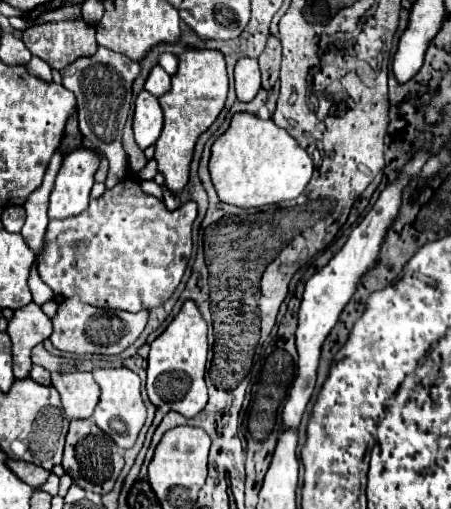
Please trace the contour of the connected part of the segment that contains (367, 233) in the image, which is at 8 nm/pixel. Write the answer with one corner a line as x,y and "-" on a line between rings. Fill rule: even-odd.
423,149
421,153
415,155
415,159
405,165
403,169
403,175
393,183
389,185
377,199
377,203
373,205
373,209
365,215
365,219
351,231
347,243
343,245
343,249
321,269
317,271
305,285
305,293
303,293
303,301
301,301
301,309
299,309
299,327
297,327
297,351
299,351
299,371
297,371
297,379
289,391
289,397
287,397
287,403
285,403
285,409
283,409
283,425
281,429
285,427
297,427
301,417
303,417
303,411
311,399
311,393
315,389
315,373
317,373
317,363
319,363
319,351
321,351
321,343
323,339
329,335
329,331
333,329
333,325
337,323
339,319
339,313
343,311
343,307
347,305
347,301
351,299
355,287
357,287
357,281
359,277
373,267
373,263
377,261
377,253
379,253
379,247
381,247
381,241
385,237
385,231
389,229
389,225
393,223
397,211
399,211
399,205
401,205
401,191
403,187
407,187
409,179
413,179
421,167
425,165
429,157
429,151

